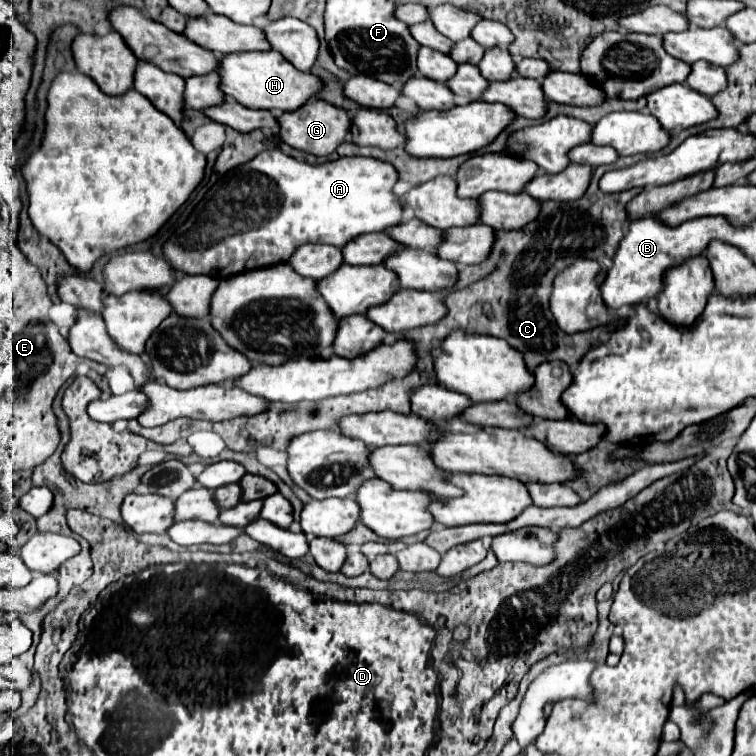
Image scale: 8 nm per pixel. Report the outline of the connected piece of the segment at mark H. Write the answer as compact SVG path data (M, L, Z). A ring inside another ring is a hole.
M249 51L249 53L231 53L217 57L217 73L221 77L219 89L251 109L269 109L269 111L295 111L305 101L309 101L319 89L319 77L295 69L287 59L277 51Z

